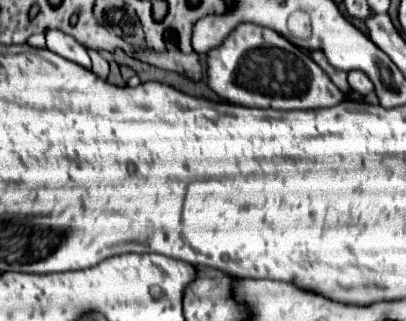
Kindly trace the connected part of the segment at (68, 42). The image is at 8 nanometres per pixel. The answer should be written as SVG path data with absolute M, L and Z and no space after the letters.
M50 29L46 33L46 47L78 65L84 65L86 69L90 67L90 55L88 55L88 49L78 43L74 37L70 37L68 33L62 33L58 29Z

